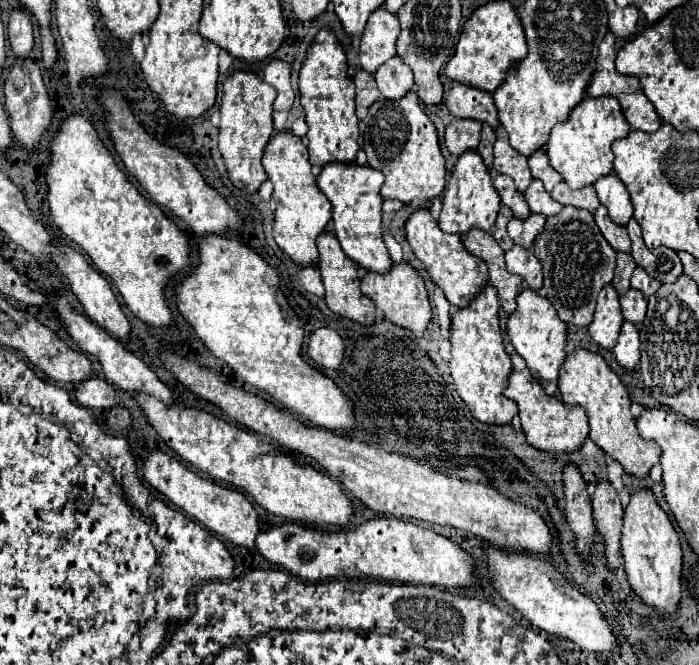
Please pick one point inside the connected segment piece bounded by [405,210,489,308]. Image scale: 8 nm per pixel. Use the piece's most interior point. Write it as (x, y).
(461, 276)

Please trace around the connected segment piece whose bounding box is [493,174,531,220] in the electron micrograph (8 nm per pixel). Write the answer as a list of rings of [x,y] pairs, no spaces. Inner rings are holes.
[[[503,174],[495,176],[493,186],[495,186],[495,190],[499,192],[501,204],[505,204],[505,206],[511,208],[513,218],[525,220],[525,218],[531,214],[531,212],[529,212],[529,206],[527,206],[527,202],[525,202],[525,196],[515,190],[515,184],[513,184],[513,180],[511,180],[509,176],[503,176]]]

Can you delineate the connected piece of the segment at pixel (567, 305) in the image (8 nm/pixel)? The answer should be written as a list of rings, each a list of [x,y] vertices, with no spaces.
[[[565,206],[561,214],[549,216],[545,230],[535,238],[535,256],[543,266],[543,290],[541,294],[553,304],[559,318],[565,324],[585,328],[593,320],[595,302],[605,284],[611,282],[615,270],[615,250],[601,236],[593,214]]]

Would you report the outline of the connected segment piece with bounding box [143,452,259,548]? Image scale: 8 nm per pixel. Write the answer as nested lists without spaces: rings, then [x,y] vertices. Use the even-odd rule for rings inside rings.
[[[151,452],[143,462],[143,478],[161,492],[169,502],[185,510],[191,518],[201,522],[207,530],[231,540],[233,544],[255,548],[255,538],[259,534],[259,516],[251,502],[237,490],[223,488],[207,478],[197,476],[195,472],[187,470],[179,460],[171,458],[165,452]]]

